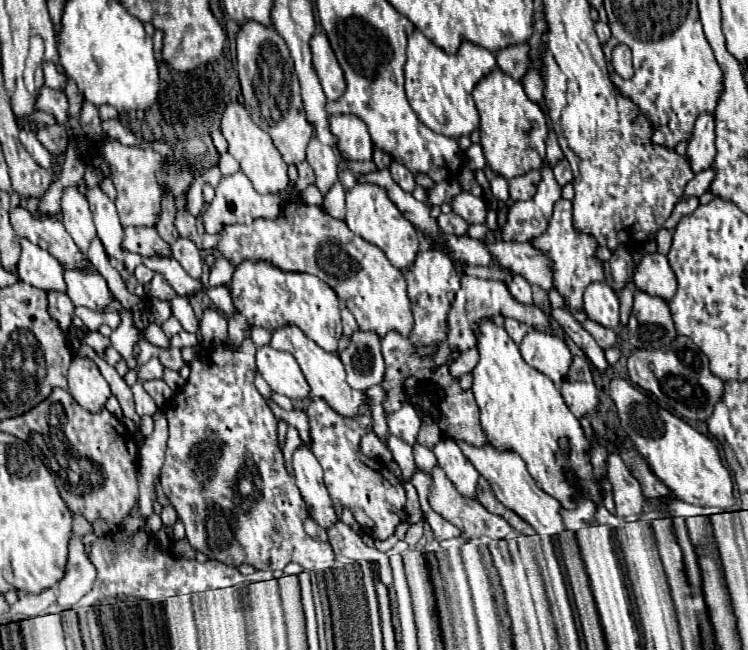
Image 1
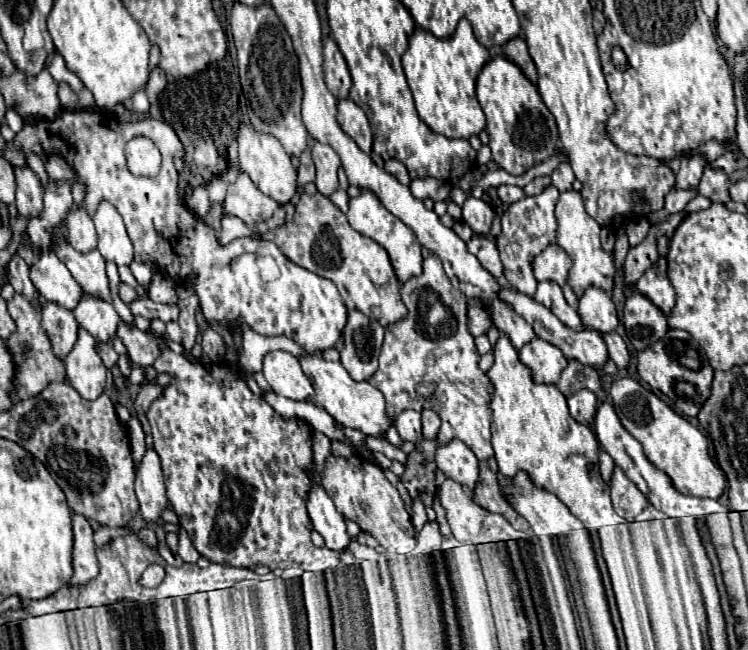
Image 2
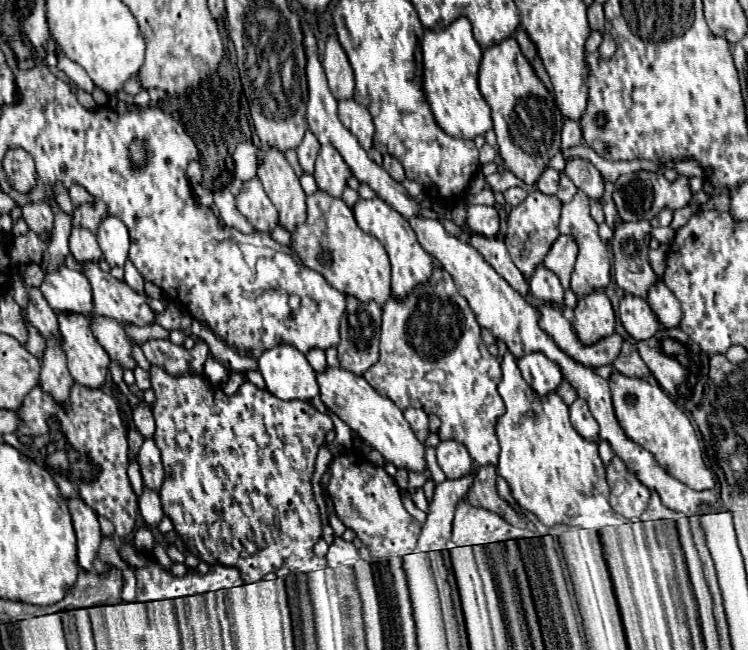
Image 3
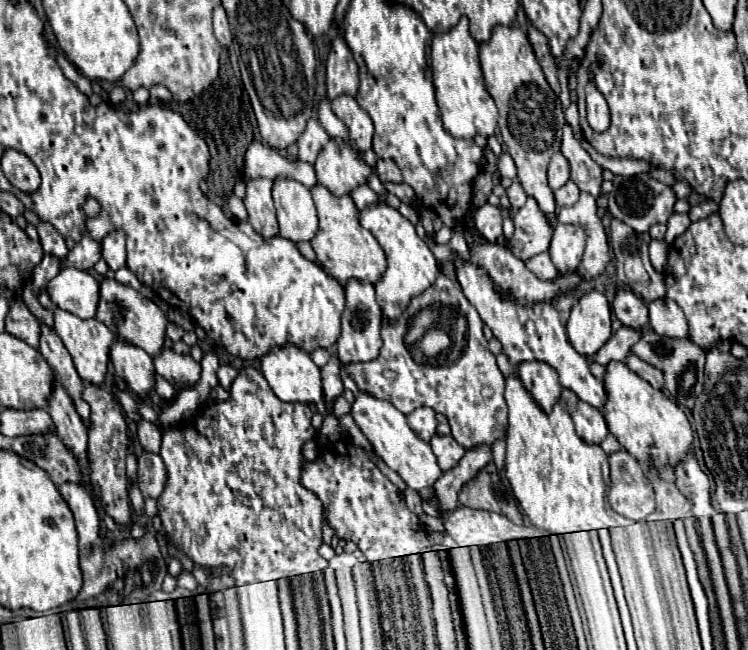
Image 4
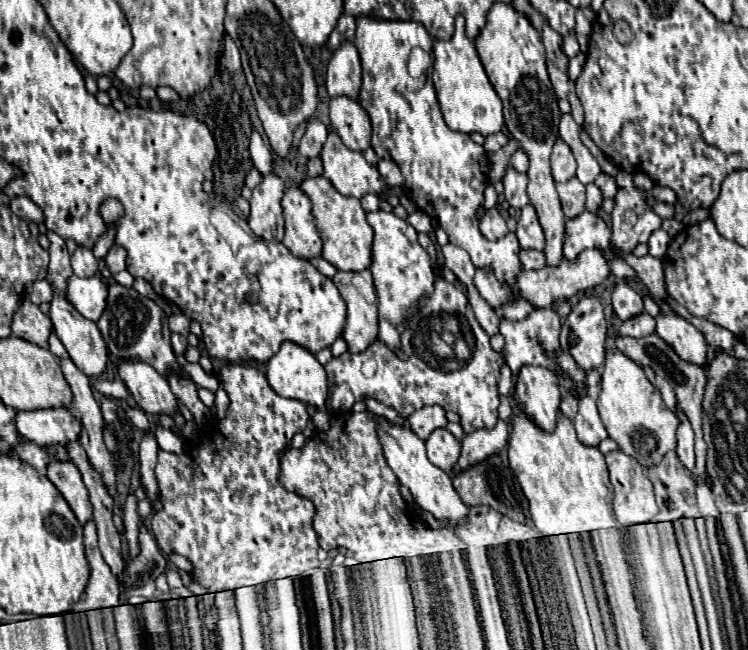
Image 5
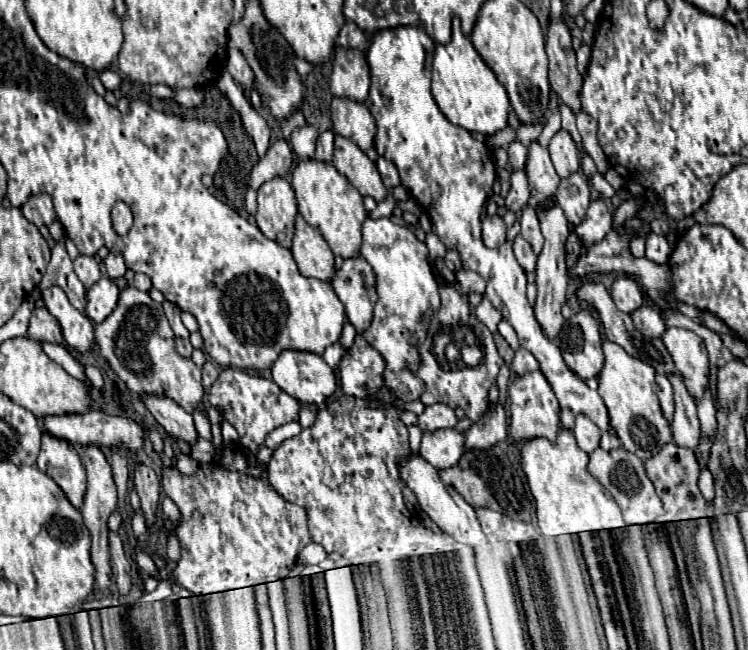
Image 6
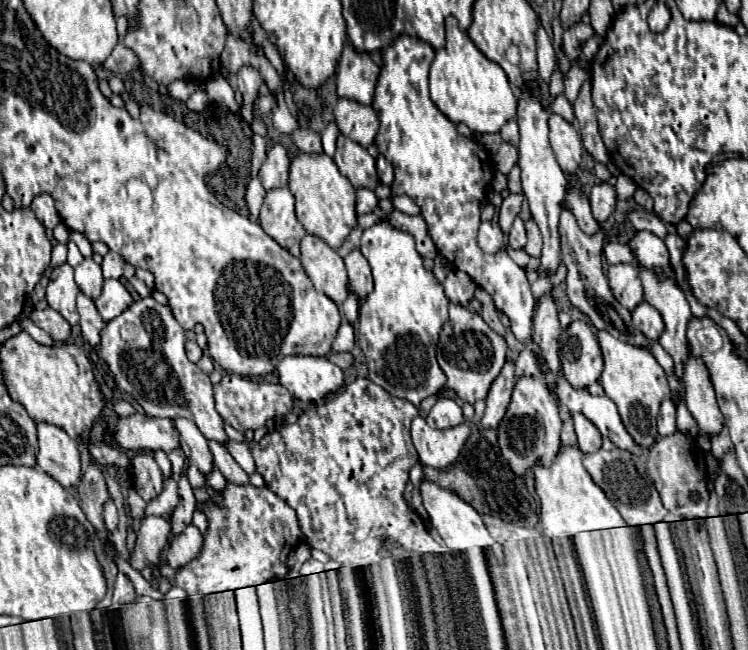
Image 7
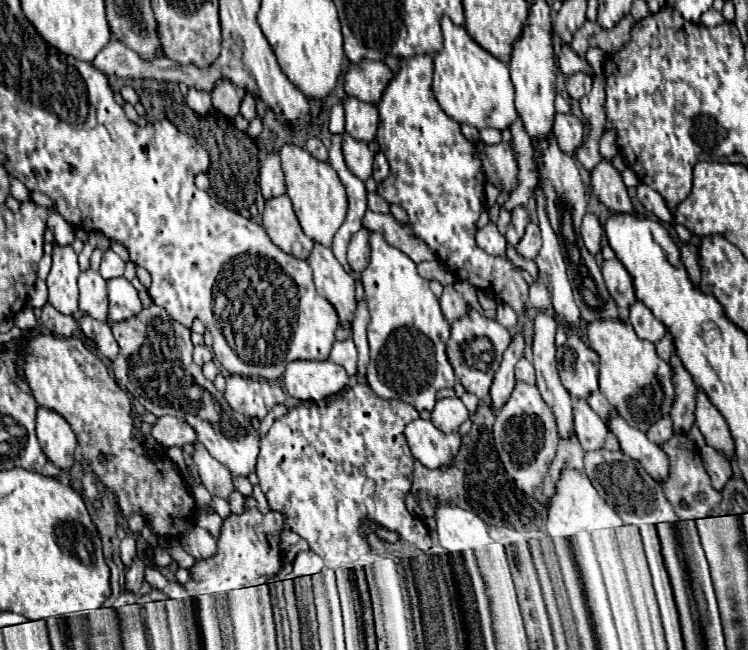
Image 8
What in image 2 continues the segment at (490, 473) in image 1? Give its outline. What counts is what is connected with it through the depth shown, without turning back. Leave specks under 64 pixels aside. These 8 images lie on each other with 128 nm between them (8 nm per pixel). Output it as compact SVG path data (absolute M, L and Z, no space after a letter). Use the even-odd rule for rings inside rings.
M500 474L498 480L502 492L510 496L512 508L528 520L534 534L564 536L570 530L582 528L582 522L572 516L572 512L556 496L540 488L532 488L528 476L516 476L516 484L520 484L520 488L512 488L512 480L504 480Z

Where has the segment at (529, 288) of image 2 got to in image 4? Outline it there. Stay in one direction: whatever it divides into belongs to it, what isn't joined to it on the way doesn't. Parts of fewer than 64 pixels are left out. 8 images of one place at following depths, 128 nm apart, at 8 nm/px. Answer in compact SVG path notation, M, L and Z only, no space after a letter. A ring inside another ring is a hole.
M528 198L528 202L514 216L514 236L508 240L512 254L520 260L528 260L540 252L546 252L552 238L552 224L548 216L540 212L536 200Z

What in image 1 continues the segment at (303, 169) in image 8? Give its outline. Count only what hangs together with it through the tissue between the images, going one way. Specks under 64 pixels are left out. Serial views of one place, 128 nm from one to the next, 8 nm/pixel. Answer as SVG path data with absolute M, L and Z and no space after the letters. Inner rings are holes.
M290 202L276 220L254 220L250 226L224 226L218 246L206 256L206 264L212 266L218 254L224 254L232 264L240 264L246 258L262 258L284 270L318 276L354 314L360 330L372 330L378 336L390 330L408 336L412 330L412 310L402 272L390 264L378 246L354 234L346 222L332 218L322 206Z

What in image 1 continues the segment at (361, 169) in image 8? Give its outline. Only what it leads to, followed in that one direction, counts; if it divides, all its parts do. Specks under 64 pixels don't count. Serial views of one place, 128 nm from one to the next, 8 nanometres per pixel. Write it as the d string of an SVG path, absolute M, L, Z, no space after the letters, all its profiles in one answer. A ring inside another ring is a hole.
M316 136L308 144L308 164L316 172L316 186L322 194L330 190L334 182L338 182L338 156L332 148L320 144Z

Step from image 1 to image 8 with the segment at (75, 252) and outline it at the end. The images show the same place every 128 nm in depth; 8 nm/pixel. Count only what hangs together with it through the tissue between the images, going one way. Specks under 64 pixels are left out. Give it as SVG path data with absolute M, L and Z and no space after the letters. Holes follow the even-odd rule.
M152 304L134 316L132 320L116 322L112 326L114 338L120 344L120 354L112 362L114 376L148 412L156 416L178 416L188 420L198 432L198 440L204 448L224 464L234 476L250 476L256 470L260 452L260 432L252 428L250 420L240 412L234 412L226 398L204 378L202 368L192 360L190 330L174 322L164 308Z

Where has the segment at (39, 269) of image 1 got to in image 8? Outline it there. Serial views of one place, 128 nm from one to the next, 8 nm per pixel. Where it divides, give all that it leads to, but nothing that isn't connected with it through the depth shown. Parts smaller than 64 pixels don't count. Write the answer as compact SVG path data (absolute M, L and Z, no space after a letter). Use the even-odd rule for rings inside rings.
M112 278L108 282L108 298L110 298L110 320L112 322L134 318L142 310L138 292L126 278Z

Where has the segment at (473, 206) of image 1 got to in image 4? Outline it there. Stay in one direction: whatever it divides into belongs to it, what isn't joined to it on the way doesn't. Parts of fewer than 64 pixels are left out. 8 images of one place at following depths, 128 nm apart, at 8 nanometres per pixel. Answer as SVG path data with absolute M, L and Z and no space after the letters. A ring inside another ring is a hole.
M484 204L474 212L474 226L476 230L490 242L498 242L502 236L502 228L500 228L500 210L492 204Z

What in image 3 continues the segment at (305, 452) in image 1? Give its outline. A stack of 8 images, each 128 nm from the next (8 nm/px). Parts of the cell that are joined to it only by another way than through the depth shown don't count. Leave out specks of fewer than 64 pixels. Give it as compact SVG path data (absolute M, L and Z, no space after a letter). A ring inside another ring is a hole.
M334 538L334 544L330 546L326 558L328 558L328 566L330 568L338 568L342 564L354 566L360 560L354 544L352 542L344 542L342 538Z

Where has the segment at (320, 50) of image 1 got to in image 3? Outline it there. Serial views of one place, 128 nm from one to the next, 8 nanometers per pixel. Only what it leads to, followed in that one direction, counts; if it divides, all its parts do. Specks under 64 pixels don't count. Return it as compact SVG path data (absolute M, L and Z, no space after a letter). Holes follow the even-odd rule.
M330 36L326 42L326 52L322 60L324 72L328 76L328 86L336 100L346 100L354 96L354 72L348 62L346 52L342 50L336 36Z

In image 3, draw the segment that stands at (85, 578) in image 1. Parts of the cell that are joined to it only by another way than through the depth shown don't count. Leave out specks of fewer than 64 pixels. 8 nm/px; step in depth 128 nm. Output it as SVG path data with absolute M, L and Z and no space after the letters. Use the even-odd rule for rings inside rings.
M70 498L68 508L78 536L78 564L84 570L92 570L94 558L102 540L98 516L82 498Z

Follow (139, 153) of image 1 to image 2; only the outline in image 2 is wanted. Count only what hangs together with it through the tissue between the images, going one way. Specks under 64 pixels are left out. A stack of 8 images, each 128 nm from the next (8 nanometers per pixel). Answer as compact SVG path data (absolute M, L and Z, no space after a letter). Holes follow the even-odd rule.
M60 108L52 120L24 118L24 128L12 142L4 144L4 160L12 168L28 166L28 154L38 154L40 158L58 154L72 166L78 180L86 186L82 210L88 216L94 216L102 200L110 200L124 218L134 244L134 260L152 264L176 282L194 284L200 312L208 322L216 322L222 328L232 326L234 332L250 328L262 336L286 336L310 354L328 350L338 342L346 326L346 306L328 278L290 262L268 240L236 238L224 246L206 222L188 212L178 196L178 170L174 166L176 156L184 158L184 146L164 120L142 118L120 124L104 116L104 112ZM132 136L148 136L158 146L162 168L156 178L138 178L126 168L124 146ZM178 238L182 240L180 254L174 252Z

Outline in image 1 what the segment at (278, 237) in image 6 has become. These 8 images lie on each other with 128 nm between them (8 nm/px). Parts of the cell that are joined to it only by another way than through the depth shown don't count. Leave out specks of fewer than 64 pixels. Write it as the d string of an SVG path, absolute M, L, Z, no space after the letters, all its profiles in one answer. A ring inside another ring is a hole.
M236 172L232 176L222 178L222 182L216 188L216 198L202 212L202 220L206 232L214 234L220 230L222 224L252 224L258 218L272 220L280 214L280 210L282 210L282 198L278 194L258 194L246 176L242 172Z

